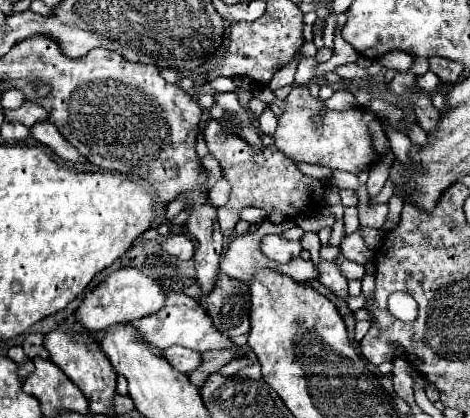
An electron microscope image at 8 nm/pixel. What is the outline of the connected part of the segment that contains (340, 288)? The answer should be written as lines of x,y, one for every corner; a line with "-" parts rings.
321,261
319,265
319,271
321,271
321,277
319,281
329,289
333,291
339,299
347,299
347,279
341,275
339,267
333,263
333,261

